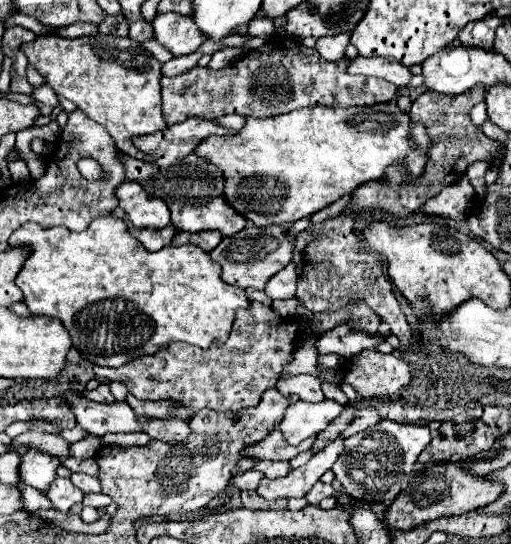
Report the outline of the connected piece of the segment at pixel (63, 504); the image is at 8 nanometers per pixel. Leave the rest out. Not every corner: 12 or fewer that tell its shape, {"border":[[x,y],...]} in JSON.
{"border":[[56,477],[46,495],[52,507],[68,511],[84,493],[70,479]]}

